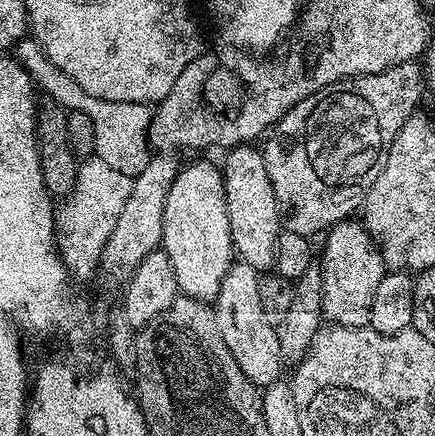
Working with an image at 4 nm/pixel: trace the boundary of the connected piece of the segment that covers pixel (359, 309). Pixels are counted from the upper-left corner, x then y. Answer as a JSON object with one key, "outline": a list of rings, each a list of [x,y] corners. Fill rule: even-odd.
{"outline":[[[351,217],[349,219],[341,219],[336,226],[330,228],[325,232],[324,240],[326,244],[323,245],[322,251],[320,247],[320,270],[322,273],[322,314],[327,324],[336,327],[369,327],[370,318],[372,317],[372,301],[376,297],[376,289],[380,285],[380,281],[386,276],[388,270],[386,262],[382,259],[382,250],[379,249],[378,244],[373,235],[370,234],[370,230],[367,229],[365,222],[359,221],[357,218]]]}

